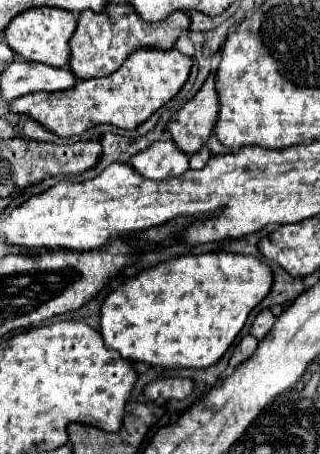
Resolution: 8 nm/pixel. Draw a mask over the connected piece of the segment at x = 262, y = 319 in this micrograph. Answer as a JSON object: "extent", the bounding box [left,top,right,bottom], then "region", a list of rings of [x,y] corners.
{"extent":[251,309,275,341],"region":[[[261,309],[251,325],[251,335],[261,341],[267,335],[267,331],[273,327],[273,323],[275,323],[275,315],[269,309]]]}

